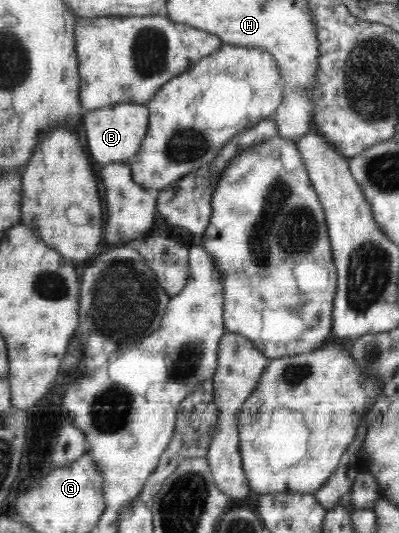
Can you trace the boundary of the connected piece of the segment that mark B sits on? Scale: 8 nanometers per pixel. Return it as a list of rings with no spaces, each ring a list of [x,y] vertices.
[[[115,103],[97,110],[88,111],[83,118],[87,148],[92,160],[106,165],[112,162],[127,162],[139,152],[149,128],[148,105],[139,103]]]

